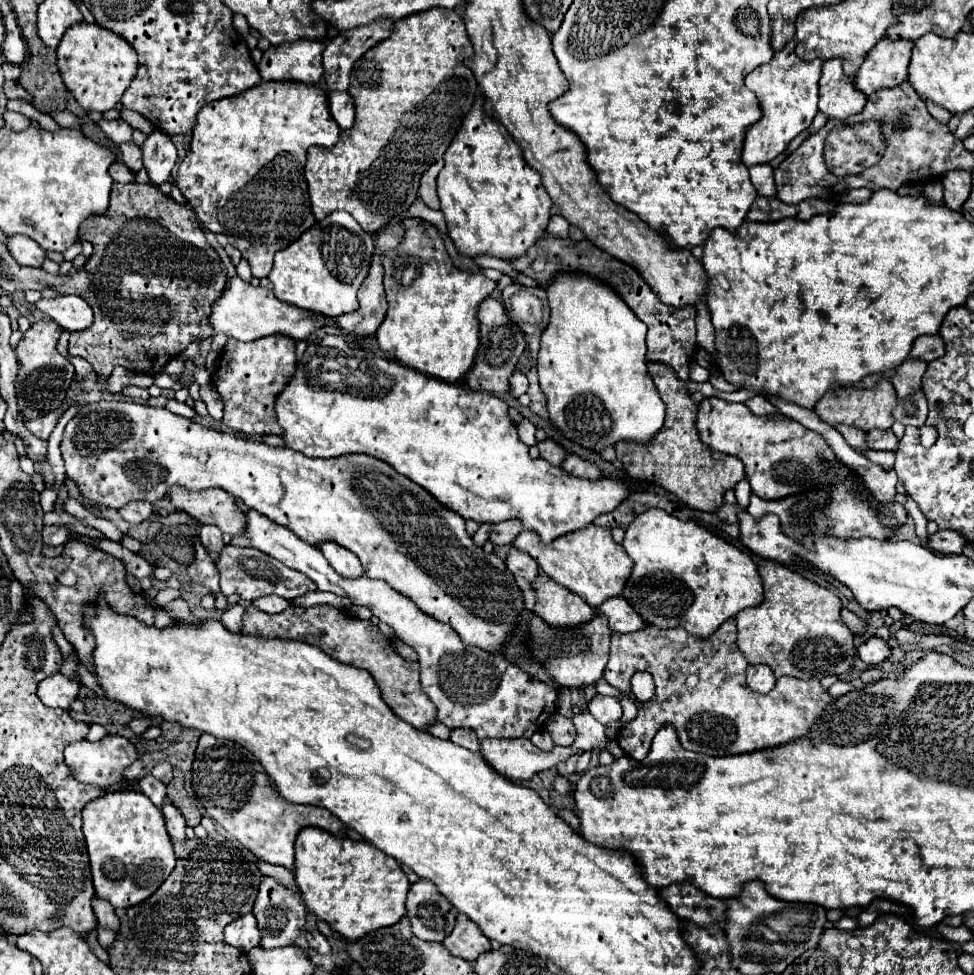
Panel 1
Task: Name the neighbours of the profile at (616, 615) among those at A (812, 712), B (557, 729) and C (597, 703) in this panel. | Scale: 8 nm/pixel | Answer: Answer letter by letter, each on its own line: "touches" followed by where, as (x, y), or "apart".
A: touches (629, 632)
B: apart
C: apart

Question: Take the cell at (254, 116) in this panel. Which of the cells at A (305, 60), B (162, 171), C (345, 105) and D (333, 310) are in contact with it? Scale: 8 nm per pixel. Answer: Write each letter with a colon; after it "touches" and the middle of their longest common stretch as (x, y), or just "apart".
A: touches (290, 80)
B: touches (174, 169)
C: touches (331, 114)
D: touches (287, 246)

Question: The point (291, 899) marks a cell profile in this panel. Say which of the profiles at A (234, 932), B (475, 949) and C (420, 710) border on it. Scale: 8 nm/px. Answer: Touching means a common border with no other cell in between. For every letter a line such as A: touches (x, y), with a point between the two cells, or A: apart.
A: touches (257, 927)
B: apart
C: apart

